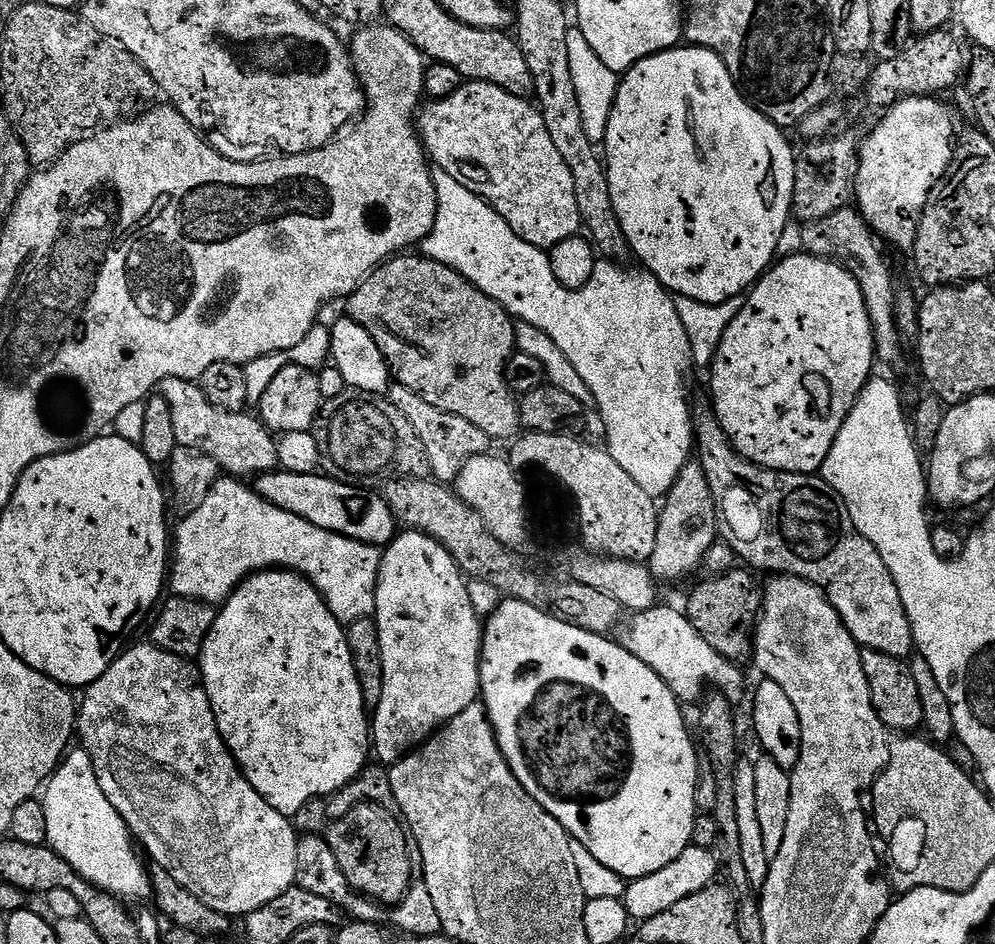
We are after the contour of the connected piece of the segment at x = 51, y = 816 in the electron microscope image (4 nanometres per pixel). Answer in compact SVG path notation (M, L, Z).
M73 747L61 759L60 765L46 781L42 803L46 810L47 847L70 862L78 875L103 892L121 898L133 896L136 900L144 900L152 896L149 869L146 864L144 868L140 861L141 853L126 822L118 810L110 806L110 798L102 794L98 774L94 774L94 762L90 762L90 754L83 747Z

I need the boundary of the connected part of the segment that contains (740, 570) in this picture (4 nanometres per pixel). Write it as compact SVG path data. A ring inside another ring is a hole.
M737 566L730 572L709 575L709 580L702 581L688 596L686 615L694 630L698 630L698 634L702 634L702 638L706 638L706 642L710 642L710 646L714 646L718 654L722 654L722 658L733 662L751 661L754 656L756 623L759 622L760 612L764 609L764 590L761 581L756 581L755 575L757 576L757 573L747 567Z

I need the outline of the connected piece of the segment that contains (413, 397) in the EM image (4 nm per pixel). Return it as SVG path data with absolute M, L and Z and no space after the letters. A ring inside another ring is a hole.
M393 383L386 393L390 403L410 422L410 426L424 443L426 458L430 462L432 476L441 482L454 482L459 476L462 466L470 462L470 458L483 456L489 451L490 441L478 426L466 422L466 418L458 418L458 414L446 414L438 410L438 406L430 406L418 394L414 394L406 386Z

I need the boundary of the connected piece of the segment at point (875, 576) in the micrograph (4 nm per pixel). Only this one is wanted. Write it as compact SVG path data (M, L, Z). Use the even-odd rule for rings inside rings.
M711 395L693 398L692 428L696 431L694 456L700 461L702 470L706 470L706 482L710 482L710 494L714 494L719 539L731 546L745 565L761 573L797 576L816 584L834 610L838 610L842 622L861 649L890 654L899 660L911 657L916 642L910 618L906 618L906 606L902 606L902 594L898 594L898 586L894 586L894 578L890 578L890 570L886 570L882 554L878 554L878 550L874 550L874 546L862 538L846 510L843 498L824 481L823 476L770 470L738 454L736 447L728 441L726 430L722 430L718 422Z

